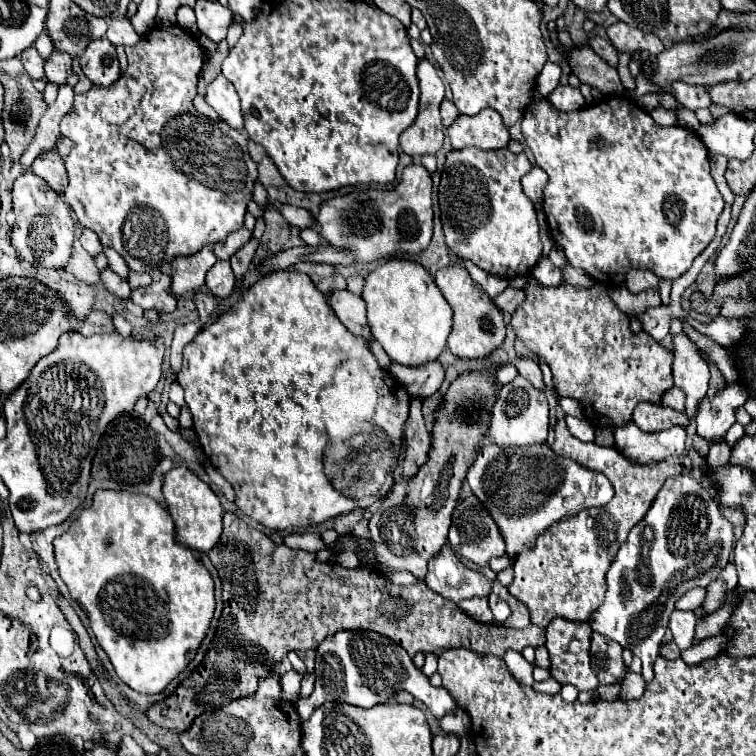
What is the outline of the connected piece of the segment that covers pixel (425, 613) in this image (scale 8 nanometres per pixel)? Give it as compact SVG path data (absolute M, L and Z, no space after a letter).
M225 513L223 535L209 551L209 559L223 583L223 611L215 637L193 673L167 699L153 703L145 713L149 721L175 733L187 731L193 719L209 709L255 695L259 681L273 673L273 663L281 663L289 651L317 649L327 635L337 631L379 631L399 643L409 657L459 647L503 657L507 649L523 651L525 647L545 645L545 631L539 627L507 629L495 623L485 627L423 583L397 587L375 569L343 569L341 565L317 563L315 553L275 545L235 513Z

